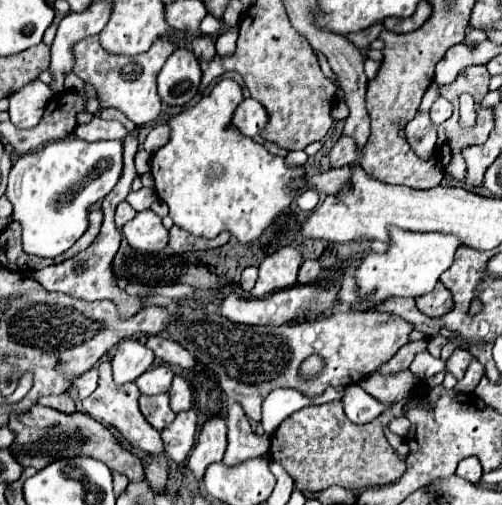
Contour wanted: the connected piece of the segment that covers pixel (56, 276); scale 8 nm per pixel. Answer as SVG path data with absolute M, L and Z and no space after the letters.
M138 131L130 133L126 139L124 139L124 173L120 175L120 181L116 183L116 189L112 189L112 193L108 193L108 197L104 197L102 201L102 213L104 213L104 223L102 223L102 229L98 233L98 237L94 239L94 243L78 253L76 257L68 259L68 261L62 261L58 265L50 265L50 267L44 267L40 271L30 271L28 277L34 279L36 283L40 283L44 289L48 291L58 291L58 293L66 293L70 297L76 297L76 299L84 299L84 301L100 301L100 299L108 299L116 305L120 317L132 317L136 315L140 309L144 309L144 301L142 297L132 297L128 295L124 289L118 287L116 283L116 277L114 277L114 271L112 271L112 259L120 247L120 231L116 229L114 225L114 209L120 201L126 199L126 195L130 193L130 185L134 181L134 177L138 175L136 169L134 169L134 155L138 151Z

